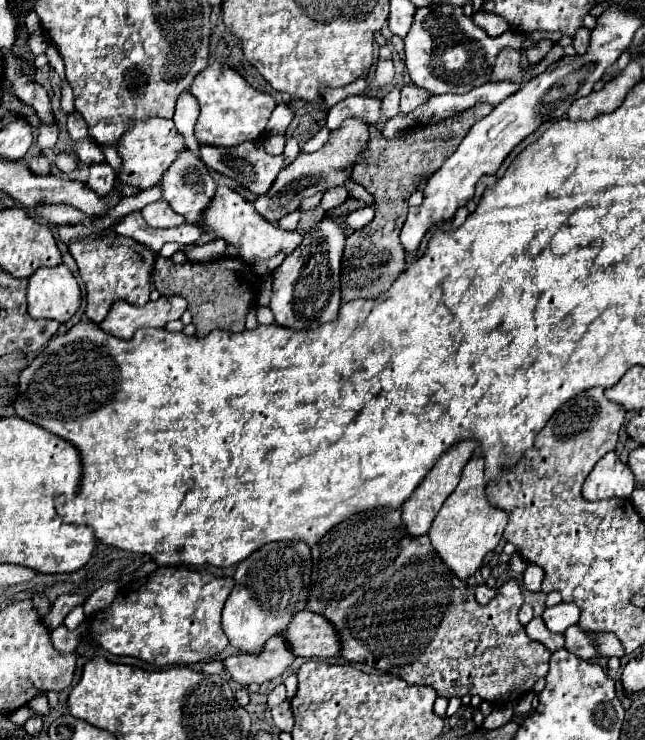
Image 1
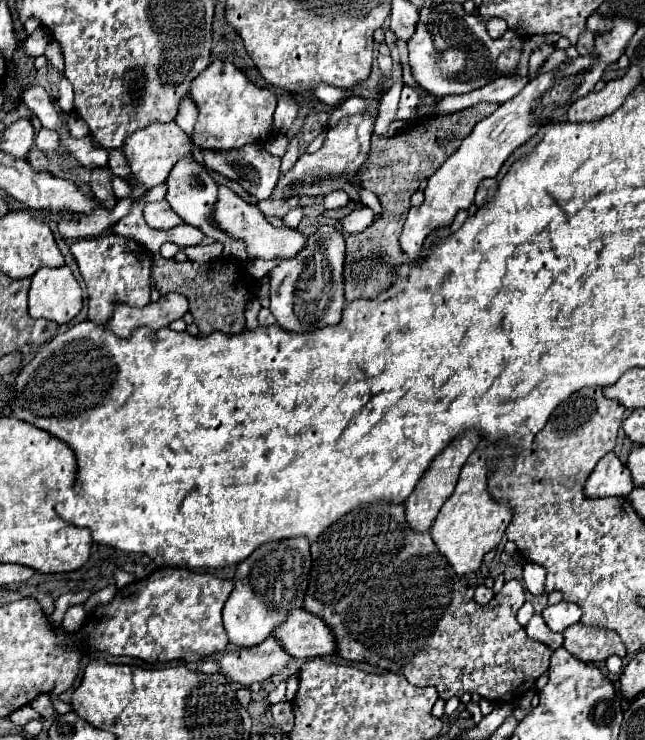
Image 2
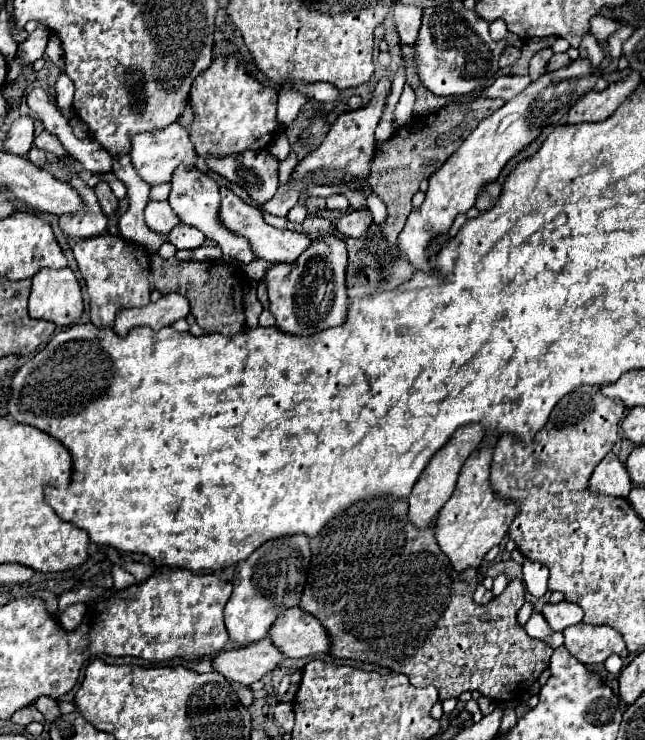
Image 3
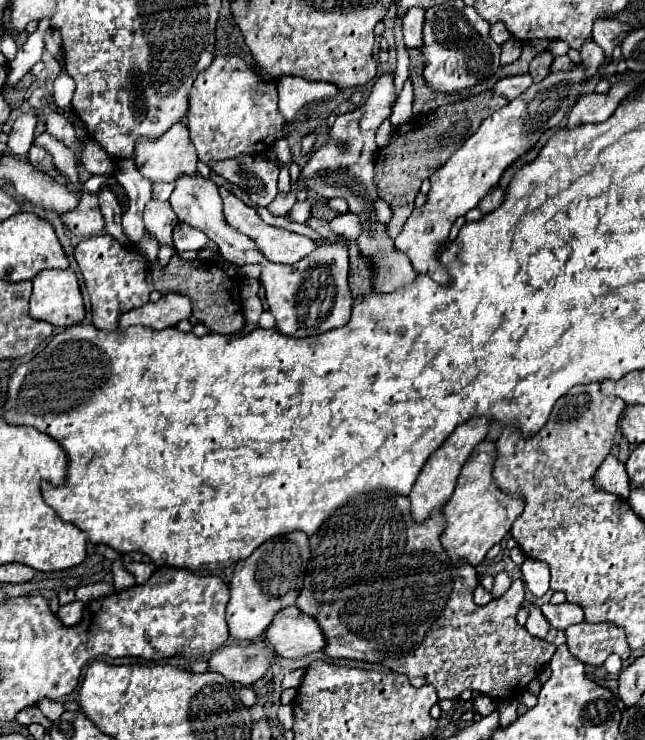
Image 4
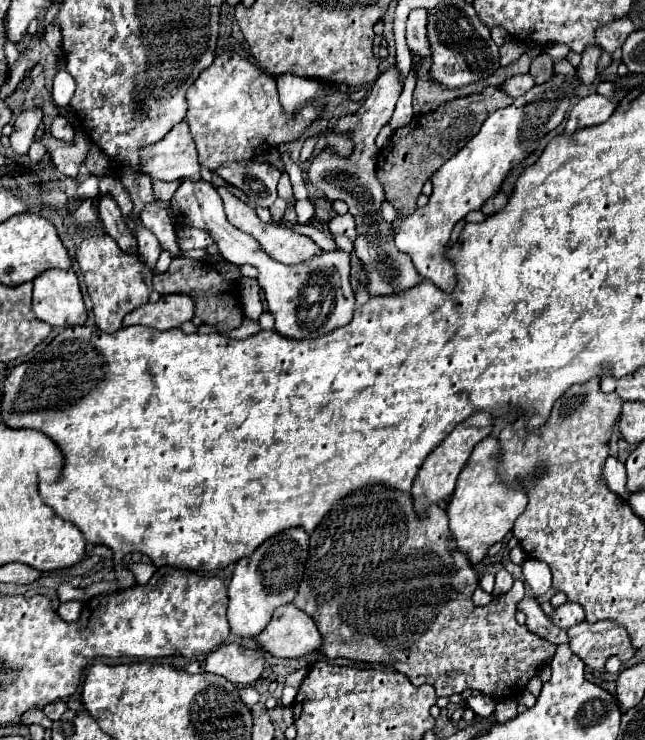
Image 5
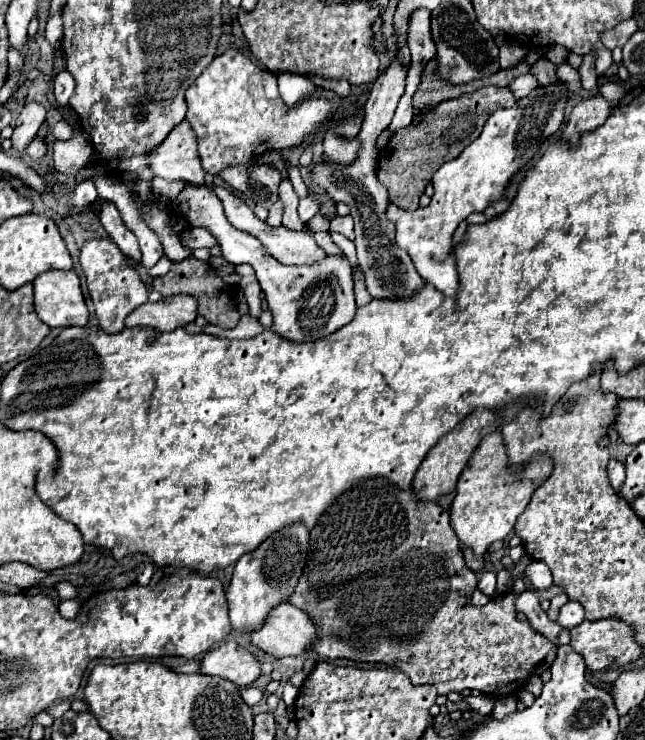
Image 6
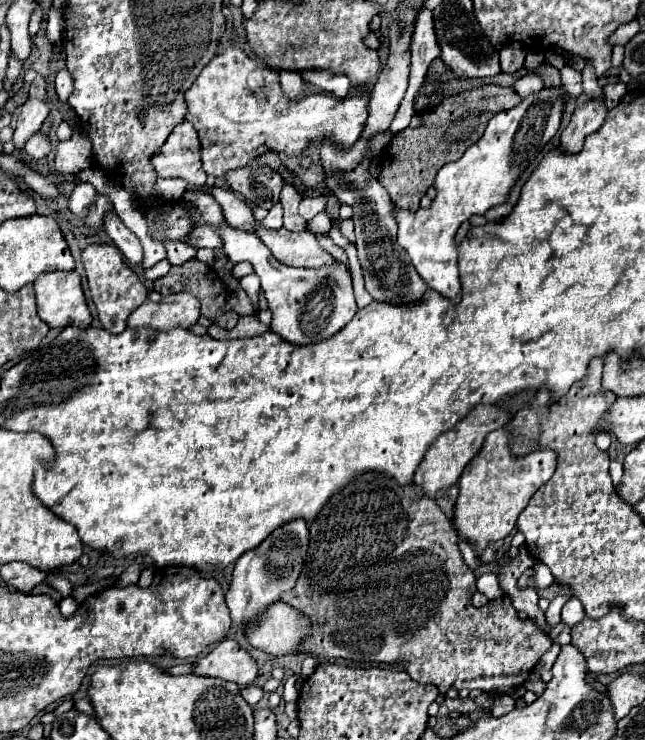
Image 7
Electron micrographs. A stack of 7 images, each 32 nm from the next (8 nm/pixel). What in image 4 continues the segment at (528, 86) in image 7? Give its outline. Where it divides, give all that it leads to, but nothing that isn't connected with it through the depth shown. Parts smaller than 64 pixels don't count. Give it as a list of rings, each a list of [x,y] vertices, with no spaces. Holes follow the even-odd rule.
[[[524,74],[524,76],[506,76],[506,78],[500,78],[500,80],[490,88],[490,92],[492,92],[492,94],[500,94],[500,96],[512,100],[512,98],[520,96],[530,84],[532,84],[530,74]]]

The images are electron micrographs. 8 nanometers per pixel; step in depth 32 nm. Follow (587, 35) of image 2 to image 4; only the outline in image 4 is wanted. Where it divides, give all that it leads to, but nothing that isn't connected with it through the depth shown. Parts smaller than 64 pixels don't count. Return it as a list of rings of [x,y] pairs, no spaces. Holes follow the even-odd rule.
[[[590,38],[590,40],[584,40],[584,44],[580,48],[580,56],[582,56],[582,62],[588,68],[586,78],[592,78],[598,72],[600,64],[604,62],[604,50]]]

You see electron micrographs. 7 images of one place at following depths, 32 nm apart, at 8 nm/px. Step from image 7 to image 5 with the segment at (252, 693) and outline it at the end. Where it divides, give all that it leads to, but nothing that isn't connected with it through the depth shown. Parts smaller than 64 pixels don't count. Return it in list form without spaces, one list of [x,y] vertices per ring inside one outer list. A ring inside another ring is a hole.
[[[244,686],[244,688],[240,688],[238,692],[240,692],[242,702],[244,702],[248,708],[252,708],[252,706],[254,706],[254,704],[260,700],[258,690],[256,690],[256,688],[252,688],[252,686]]]

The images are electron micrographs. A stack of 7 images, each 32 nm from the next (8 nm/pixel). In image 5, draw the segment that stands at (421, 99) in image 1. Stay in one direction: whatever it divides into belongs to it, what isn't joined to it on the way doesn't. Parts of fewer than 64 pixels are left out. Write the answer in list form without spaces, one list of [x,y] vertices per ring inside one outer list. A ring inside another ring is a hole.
[[[410,72],[410,76],[408,76],[406,82],[404,82],[402,94],[400,94],[400,98],[398,98],[398,104],[396,104],[396,108],[394,108],[394,114],[392,114],[392,118],[390,118],[390,126],[392,126],[394,130],[400,128],[400,126],[410,124],[410,120],[412,120],[412,92],[414,92],[414,86],[416,86],[416,78],[414,78],[412,72]]]

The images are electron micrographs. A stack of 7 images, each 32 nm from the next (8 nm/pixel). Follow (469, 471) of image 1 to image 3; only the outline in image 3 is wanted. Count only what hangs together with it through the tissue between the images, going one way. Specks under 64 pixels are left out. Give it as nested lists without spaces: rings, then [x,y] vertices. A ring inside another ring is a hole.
[[[488,446],[478,448],[466,460],[464,468],[460,470],[460,478],[458,478],[454,494],[442,506],[442,510],[436,518],[434,536],[438,540],[440,550],[450,558],[456,572],[464,572],[468,568],[478,568],[484,554],[502,542],[502,536],[506,534],[508,526],[512,524],[512,520],[518,512],[518,508],[512,502],[498,498],[490,490],[490,480],[488,480],[490,462],[492,462],[492,450]]]

